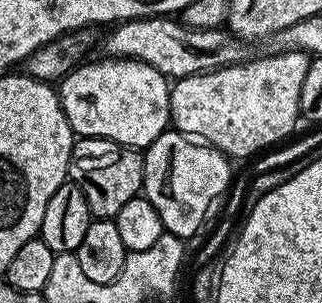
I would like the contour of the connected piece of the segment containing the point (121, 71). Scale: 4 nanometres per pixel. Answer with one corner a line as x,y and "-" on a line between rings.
115,57
112,59
104,59
105,61
86,60
84,63
65,74
59,82
59,96
61,98
61,106
63,107
63,115
67,119
67,123
73,128
74,134
78,138
82,137
102,137
108,141
114,141
120,145
126,145
128,149
144,151
148,149
151,143
155,143
155,139
159,139
159,135
166,132
170,128
171,118
169,115
169,91
170,82
159,71
155,71
155,67
151,67
142,61
133,61
129,57

